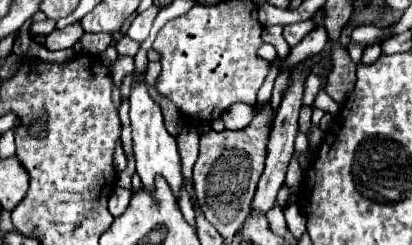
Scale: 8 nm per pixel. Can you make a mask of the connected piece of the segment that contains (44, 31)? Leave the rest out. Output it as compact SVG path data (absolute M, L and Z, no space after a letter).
M46 19L42 23L32 23L30 31L36 33L36 35L48 35L48 33L54 31L54 27L56 27L56 21L54 19Z

